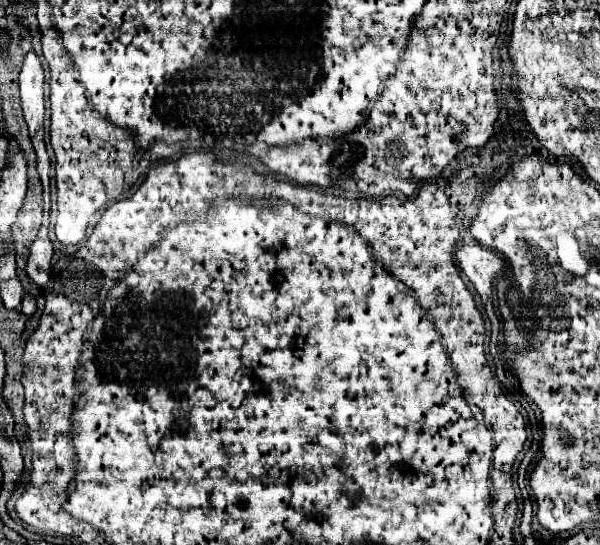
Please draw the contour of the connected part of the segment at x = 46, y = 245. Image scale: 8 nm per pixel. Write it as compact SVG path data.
M41 229L33 247L31 247L31 255L27 261L27 275L39 285L47 285L49 283L49 269L51 269L51 257L53 257L53 243L47 235L47 229Z

